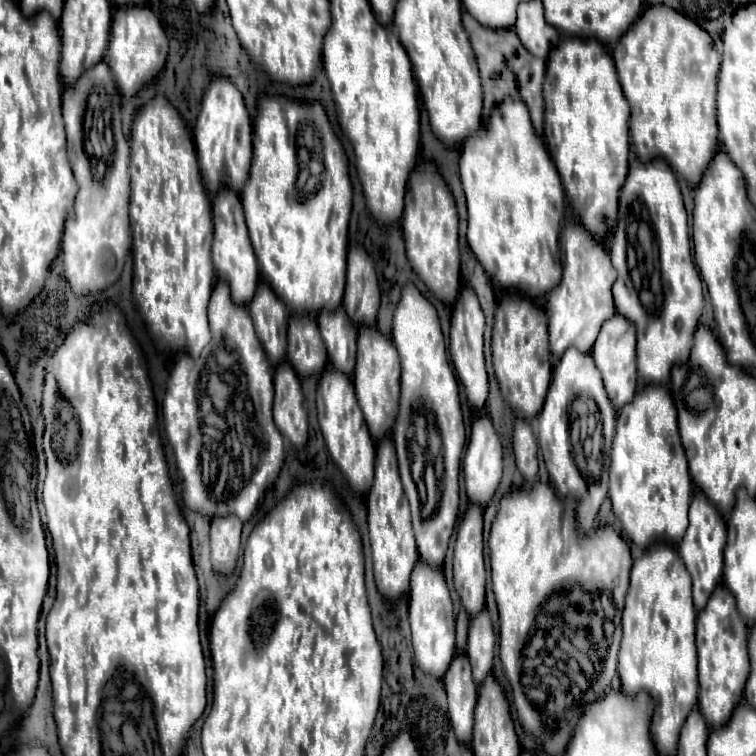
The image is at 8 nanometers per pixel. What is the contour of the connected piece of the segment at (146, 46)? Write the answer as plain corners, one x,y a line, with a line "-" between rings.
148,6
116,8
112,16
110,46
106,50
106,62
124,98
134,96
142,86
146,86
146,82
162,70
166,56
168,56
166,34
158,24
158,18

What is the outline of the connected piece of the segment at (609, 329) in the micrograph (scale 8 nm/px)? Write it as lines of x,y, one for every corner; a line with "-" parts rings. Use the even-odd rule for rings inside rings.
614,314
610,320
602,324
602,330
598,334
598,340
592,348
592,356
596,362
596,368
602,374
604,388
614,404
616,410
620,410
624,404
628,404
634,398
636,386
638,386
638,372
636,372
636,328
626,320
622,314

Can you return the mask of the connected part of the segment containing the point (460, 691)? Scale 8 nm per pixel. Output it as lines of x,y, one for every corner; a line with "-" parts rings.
464,654
454,656
450,668
444,676
444,686
448,692
448,712
454,732
460,742
470,744
472,740
472,716
478,700
478,690
470,672
470,660

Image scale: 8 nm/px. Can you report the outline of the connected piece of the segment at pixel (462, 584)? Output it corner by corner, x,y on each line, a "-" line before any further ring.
474,504
464,512
454,546
454,584
460,594
462,606
470,616
476,616
484,606
484,586
486,586
486,568
484,568
484,512
478,512

